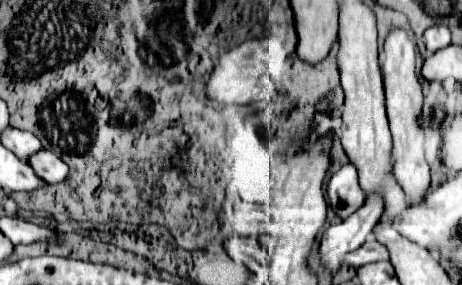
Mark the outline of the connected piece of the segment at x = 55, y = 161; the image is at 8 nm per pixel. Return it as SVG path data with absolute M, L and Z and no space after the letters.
M40 149L40 153L34 153L28 159L28 165L32 165L34 173L46 183L60 183L68 175L68 165L48 149Z

